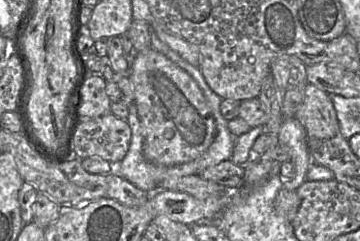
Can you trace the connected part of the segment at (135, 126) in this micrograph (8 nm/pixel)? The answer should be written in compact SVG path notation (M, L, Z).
M133 101L127 106L130 113L127 122L131 129L131 141L125 157L119 164L115 164L111 173L125 178L151 195L156 191L165 190L161 188L163 180L203 168L203 162L199 161L175 166L158 165L147 161L143 155L142 125L136 104Z

